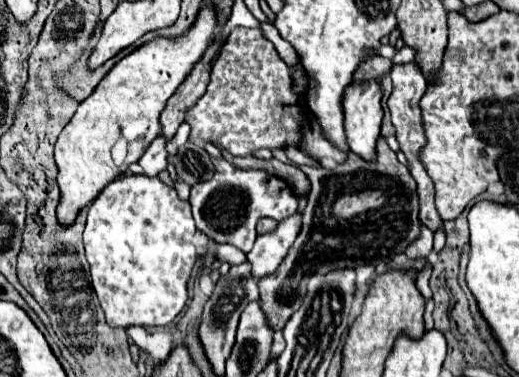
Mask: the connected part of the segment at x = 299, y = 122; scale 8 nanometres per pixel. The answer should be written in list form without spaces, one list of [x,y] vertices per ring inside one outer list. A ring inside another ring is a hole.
[[[233,28],[211,70],[207,92],[185,116],[191,124],[189,140],[195,142],[199,138],[201,142],[217,144],[233,156],[251,156],[261,148],[295,146],[303,148],[307,156],[323,160],[320,161],[323,167],[333,170],[347,160],[349,152],[339,150],[325,138],[317,118],[305,106],[305,94],[295,90],[291,72],[293,66],[287,66],[279,58],[275,46],[259,28]]]

